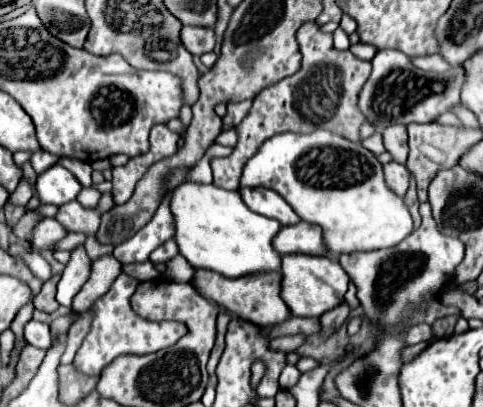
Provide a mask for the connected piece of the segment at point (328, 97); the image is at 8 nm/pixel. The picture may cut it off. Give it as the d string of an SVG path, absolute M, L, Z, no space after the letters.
M304 22L296 32L298 46L302 50L302 68L282 78L280 82L264 88L256 94L248 116L236 128L240 138L234 146L232 156L228 158L215 158L210 165L214 172L214 184L226 190L240 188L242 168L258 152L264 140L282 134L282 132L298 132L310 134L314 130L330 130L346 140L358 142L358 128L364 122L362 112L358 112L358 92L362 84L370 76L370 62L358 60L352 56L350 50L336 50L332 44L332 34L320 32L316 22Z

